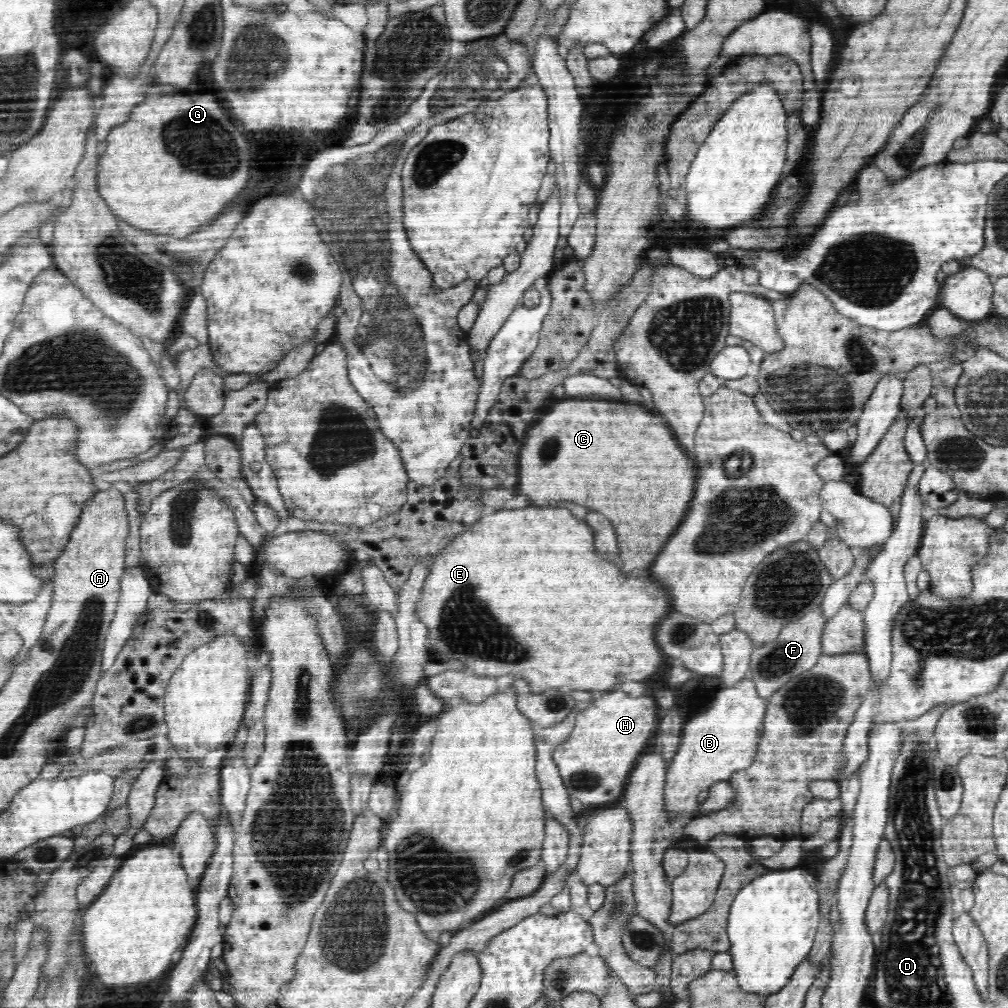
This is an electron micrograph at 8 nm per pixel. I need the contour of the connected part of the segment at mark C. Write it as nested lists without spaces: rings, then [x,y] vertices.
[[[564,400],[556,404],[525,436],[518,459],[517,491],[526,494],[529,504],[556,506],[558,500],[576,502],[588,510],[602,512],[618,534],[622,570],[648,570],[662,550],[664,542],[678,528],[694,496],[696,464],[680,450],[680,446],[664,424],[662,416],[648,412],[636,404],[612,400]]]

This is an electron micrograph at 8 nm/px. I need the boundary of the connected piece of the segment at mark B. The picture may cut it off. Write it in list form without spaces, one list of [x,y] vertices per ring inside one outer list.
[[[744,678],[732,687],[718,688],[718,694],[708,704],[710,710],[690,718],[684,724],[680,746],[667,766],[664,806],[669,816],[694,814],[699,803],[696,798],[700,792],[720,781],[729,781],[730,776],[744,766],[750,766],[758,746],[758,736],[762,726],[762,716],[766,710],[765,697],[757,693],[757,684],[753,678]]]

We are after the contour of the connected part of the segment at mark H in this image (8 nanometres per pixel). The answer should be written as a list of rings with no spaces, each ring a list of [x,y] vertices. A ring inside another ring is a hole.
[[[606,691],[591,701],[584,711],[577,714],[573,731],[562,744],[555,746],[552,753],[552,760],[559,768],[570,798],[580,800],[585,808],[597,809],[612,806],[625,796],[629,774],[636,766],[636,760],[646,752],[648,742],[654,738],[656,732],[658,722],[656,702],[650,692],[648,696],[632,697],[623,691]]]

